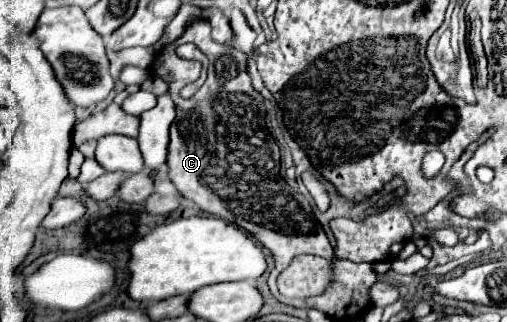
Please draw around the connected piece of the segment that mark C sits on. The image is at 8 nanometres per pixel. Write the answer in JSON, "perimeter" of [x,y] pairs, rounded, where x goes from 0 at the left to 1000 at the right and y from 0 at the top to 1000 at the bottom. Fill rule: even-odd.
{"perimeter":[[[389,59],[389,71],[373,78],[345,134],[333,134],[310,171],[318,171],[318,196],[302,214],[302,233],[329,252],[349,339],[329,481],[333,556],[353,599],[365,618],[377,618],[396,655],[436,674],[448,693],[464,693],[535,780],[542,835],[527,879],[542,929],[554,935],[542,866],[574,804],[590,786],[657,798],[657,767],[649,761],[637,705],[617,674],[606,618],[574,587],[550,543],[550,457],[527,407],[519,301],[495,264],[479,165],[424,134],[412,102],[412,65]],[[361,134],[385,134],[412,177],[412,239],[377,307],[353,301],[361,264],[349,239],[345,152]]]}

